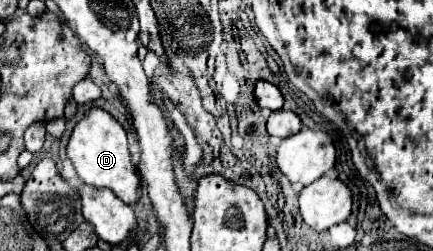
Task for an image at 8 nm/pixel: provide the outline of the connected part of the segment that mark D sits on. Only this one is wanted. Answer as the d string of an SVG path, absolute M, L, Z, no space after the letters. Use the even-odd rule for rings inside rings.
M94 107L72 131L68 141L68 157L76 167L78 177L92 187L112 189L124 203L132 205L140 201L140 175L128 153L128 139L124 127L104 109Z

